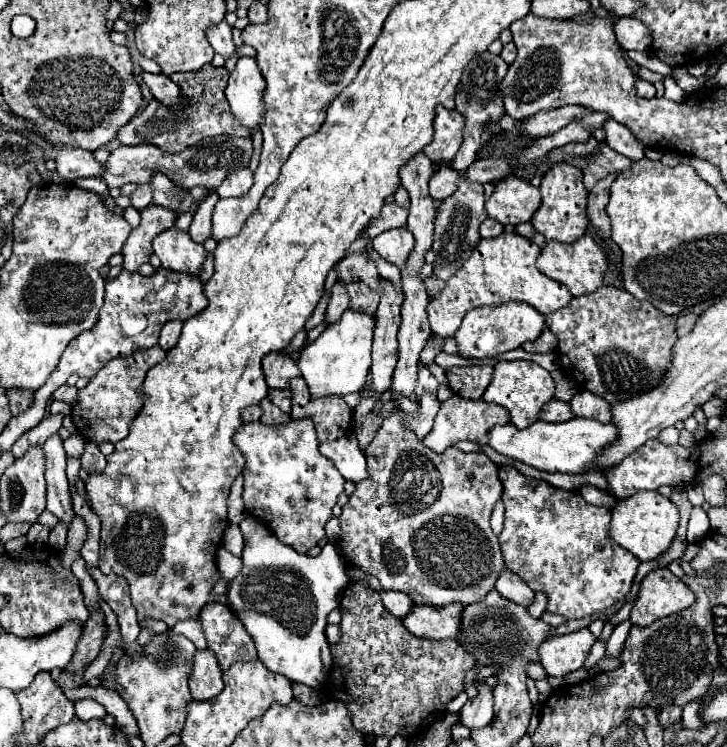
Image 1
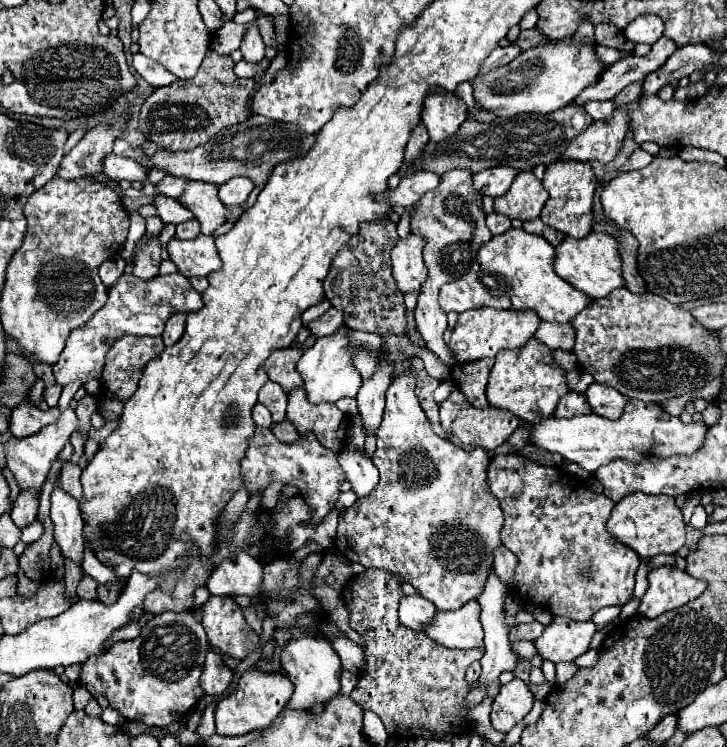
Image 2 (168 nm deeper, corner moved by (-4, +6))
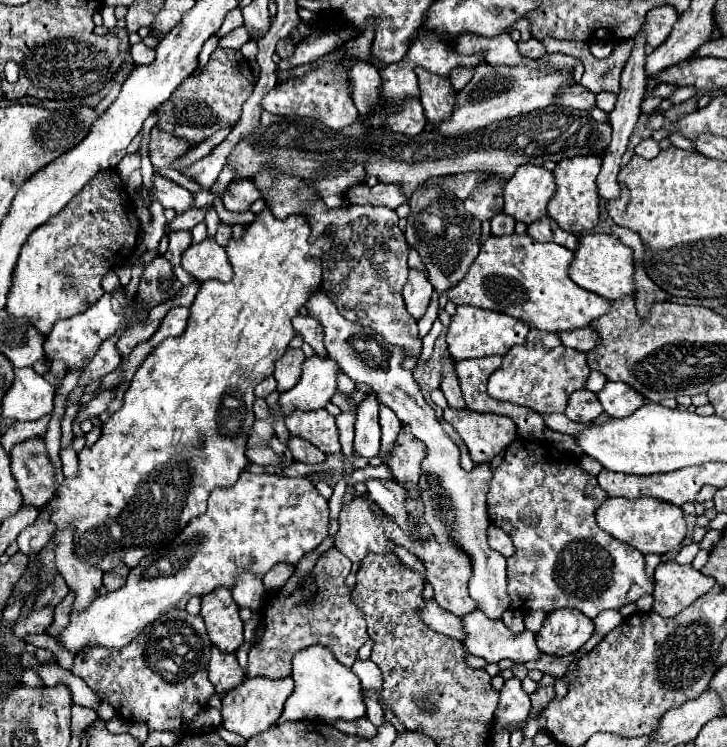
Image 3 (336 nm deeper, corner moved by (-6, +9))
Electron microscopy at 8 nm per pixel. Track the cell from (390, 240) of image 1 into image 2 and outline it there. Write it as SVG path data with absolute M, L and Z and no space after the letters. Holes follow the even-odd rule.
M410 235L408 239L400 239L392 249L392 275L398 291L402 293L420 293L422 283L428 277L428 269L422 259L422 247L422 239Z

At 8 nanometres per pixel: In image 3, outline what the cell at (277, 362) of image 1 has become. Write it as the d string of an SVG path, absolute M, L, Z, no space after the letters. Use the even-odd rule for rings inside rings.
M288 348L282 358L276 360L274 378L278 382L278 392L288 392L300 380L300 366L304 362L304 352L300 348Z

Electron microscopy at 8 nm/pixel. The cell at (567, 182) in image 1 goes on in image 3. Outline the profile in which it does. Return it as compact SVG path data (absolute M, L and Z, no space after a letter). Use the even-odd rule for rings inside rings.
M574 156L568 160L560 160L554 168L556 192L548 202L548 216L570 234L586 234L598 222L598 188L596 176L600 172L602 158L598 156Z

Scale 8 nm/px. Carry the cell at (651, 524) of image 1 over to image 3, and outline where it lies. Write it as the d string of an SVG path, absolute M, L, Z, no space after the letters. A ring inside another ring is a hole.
M608 498L596 512L598 526L614 538L634 546L642 554L668 554L680 550L686 536L686 520L680 506L656 498Z

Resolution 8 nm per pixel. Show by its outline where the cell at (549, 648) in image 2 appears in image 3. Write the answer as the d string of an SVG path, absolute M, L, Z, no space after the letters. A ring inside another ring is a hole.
M562 608L546 616L544 626L536 634L536 644L552 656L566 656L580 650L592 636L594 622L578 610Z

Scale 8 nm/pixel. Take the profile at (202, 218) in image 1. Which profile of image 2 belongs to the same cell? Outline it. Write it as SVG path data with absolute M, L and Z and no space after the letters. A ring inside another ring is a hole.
M196 219L176 225L176 233L174 233L176 239L196 239L198 235L200 235L200 223Z

